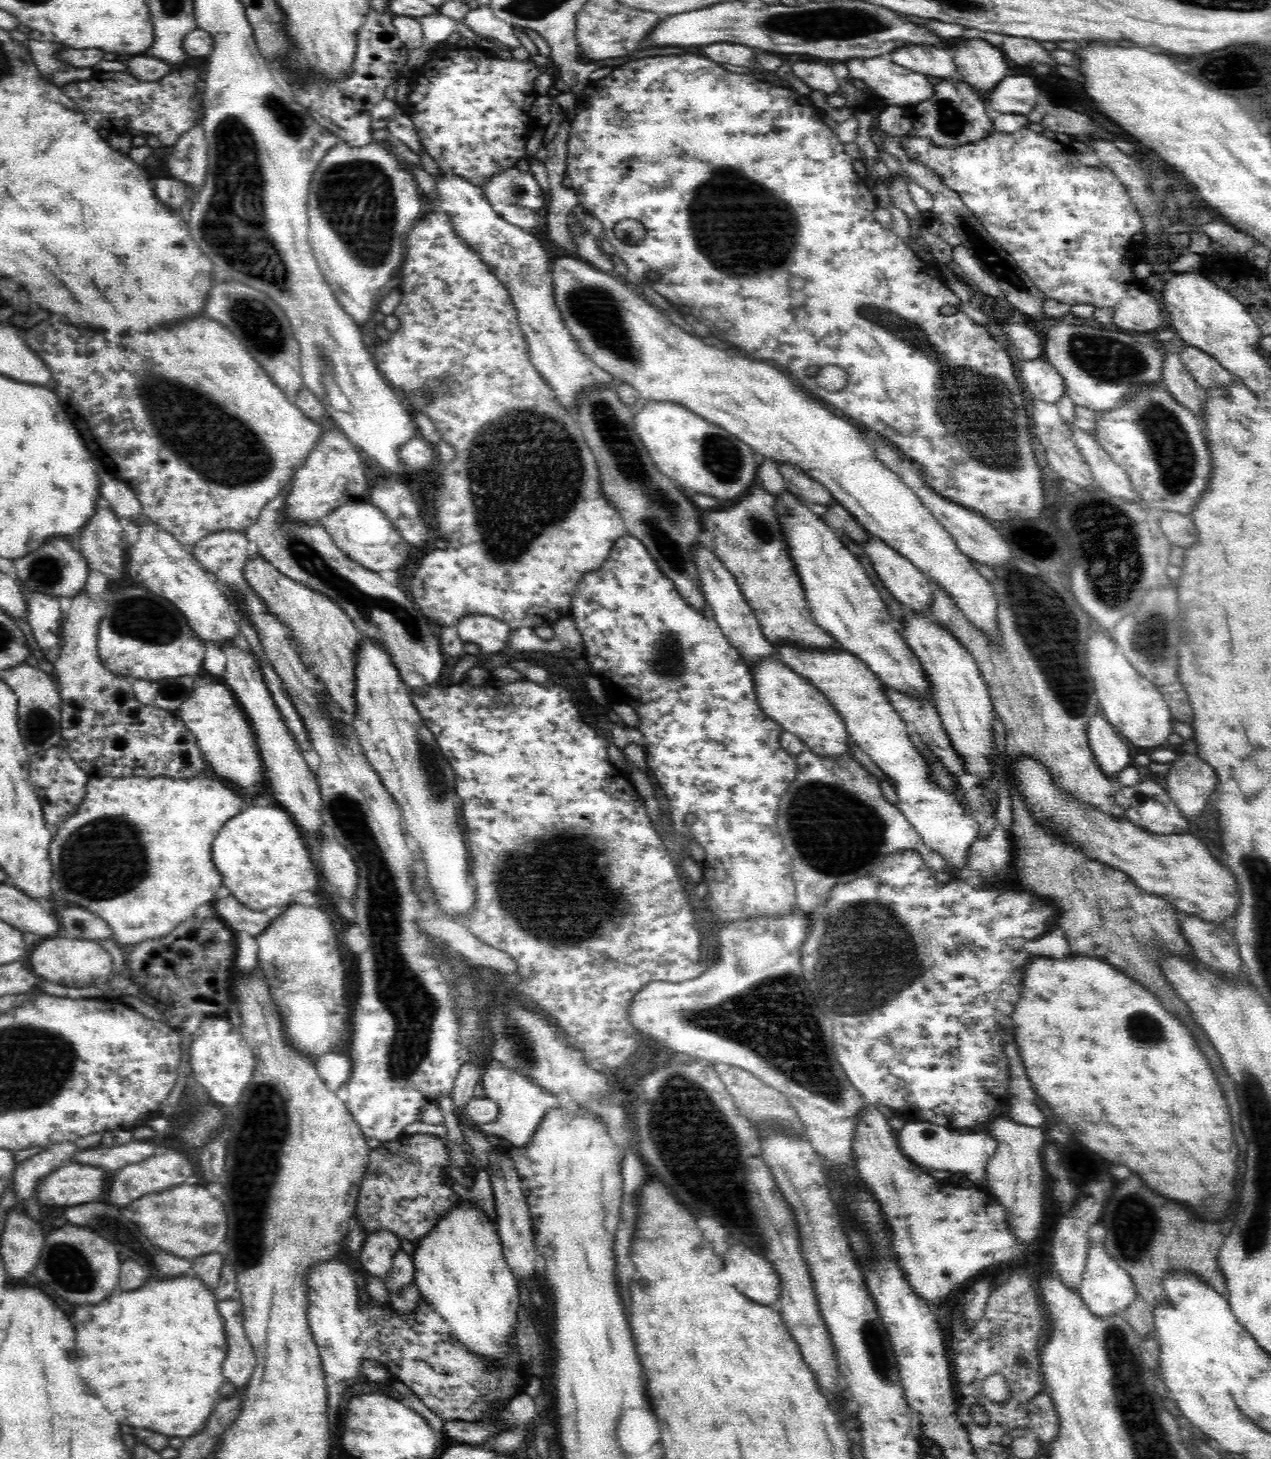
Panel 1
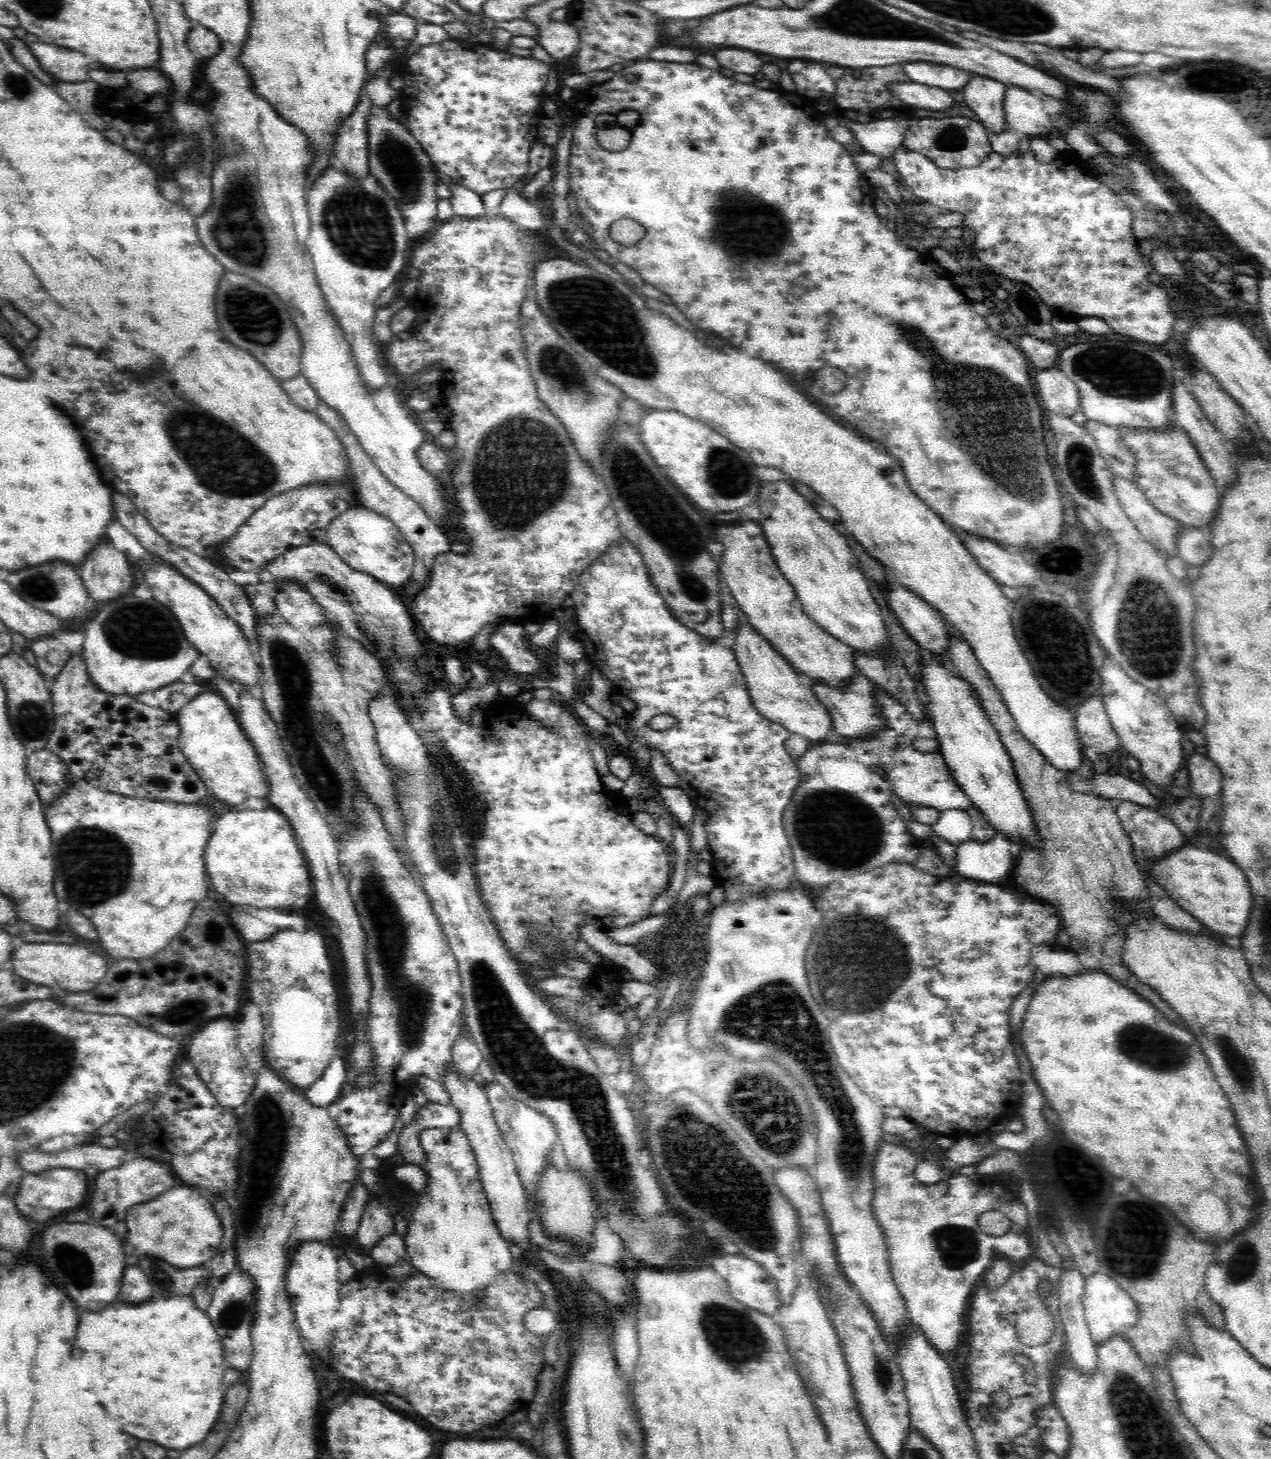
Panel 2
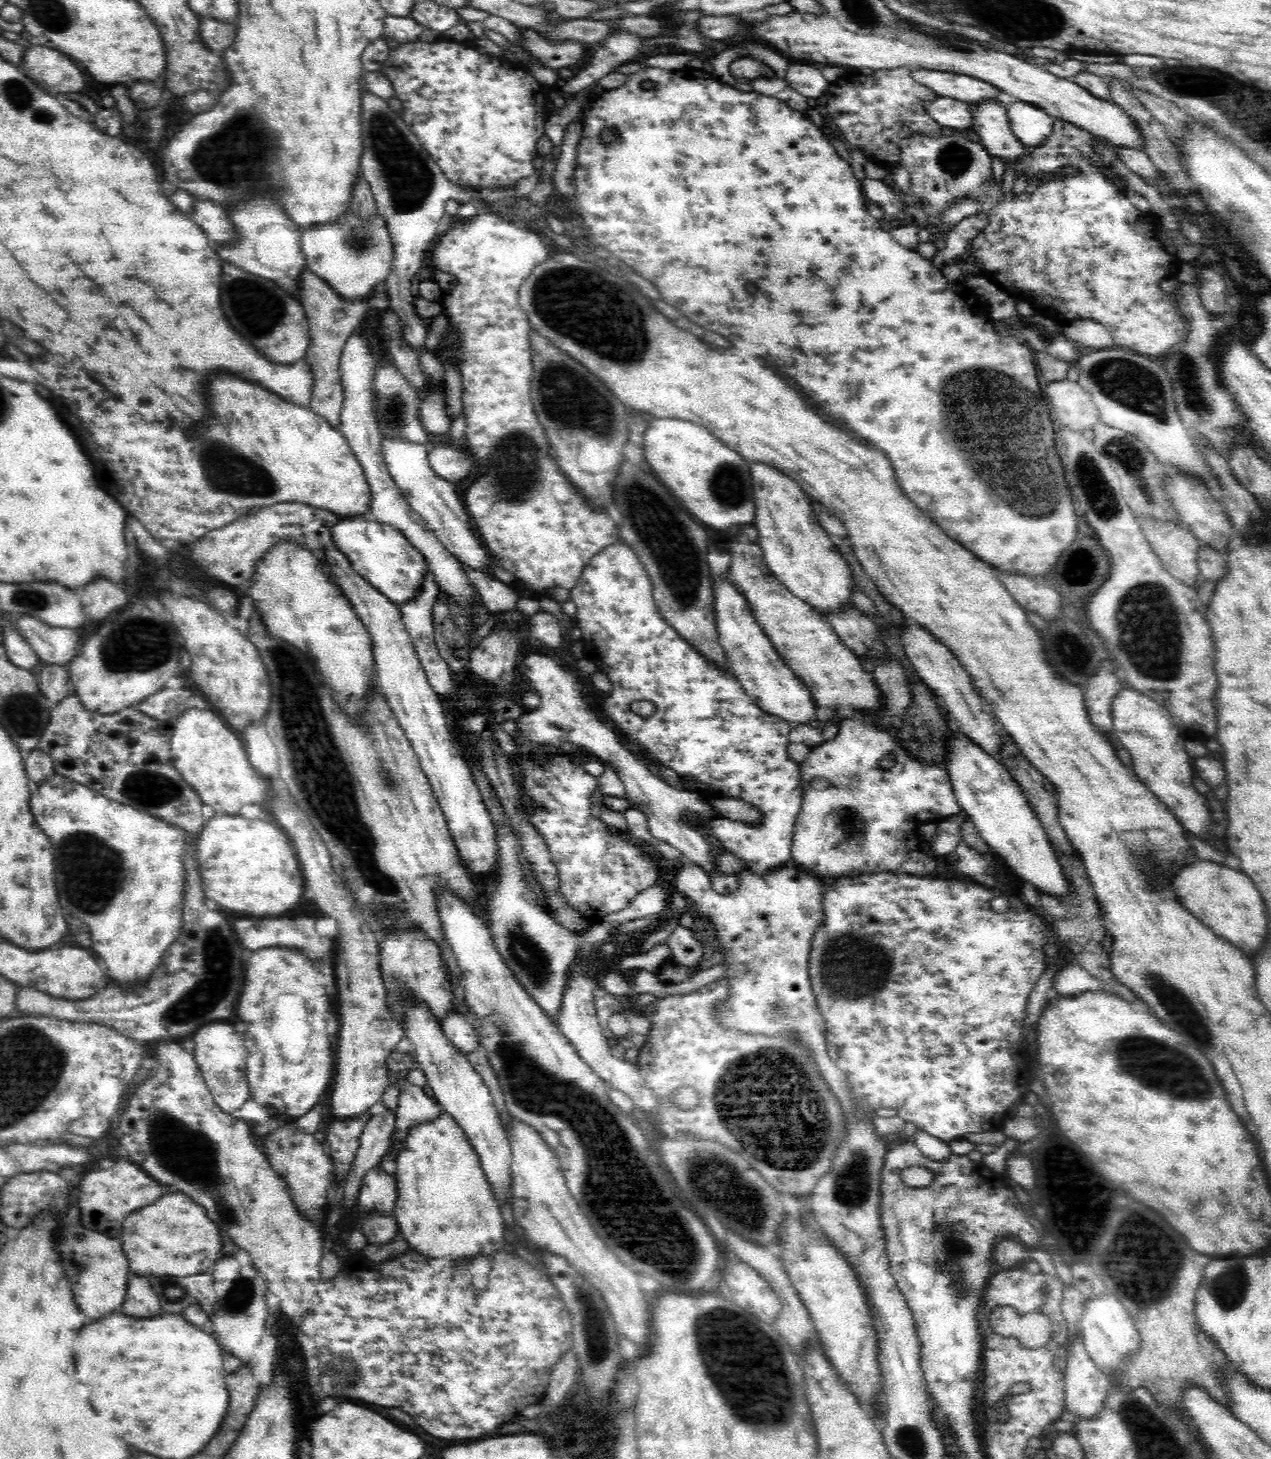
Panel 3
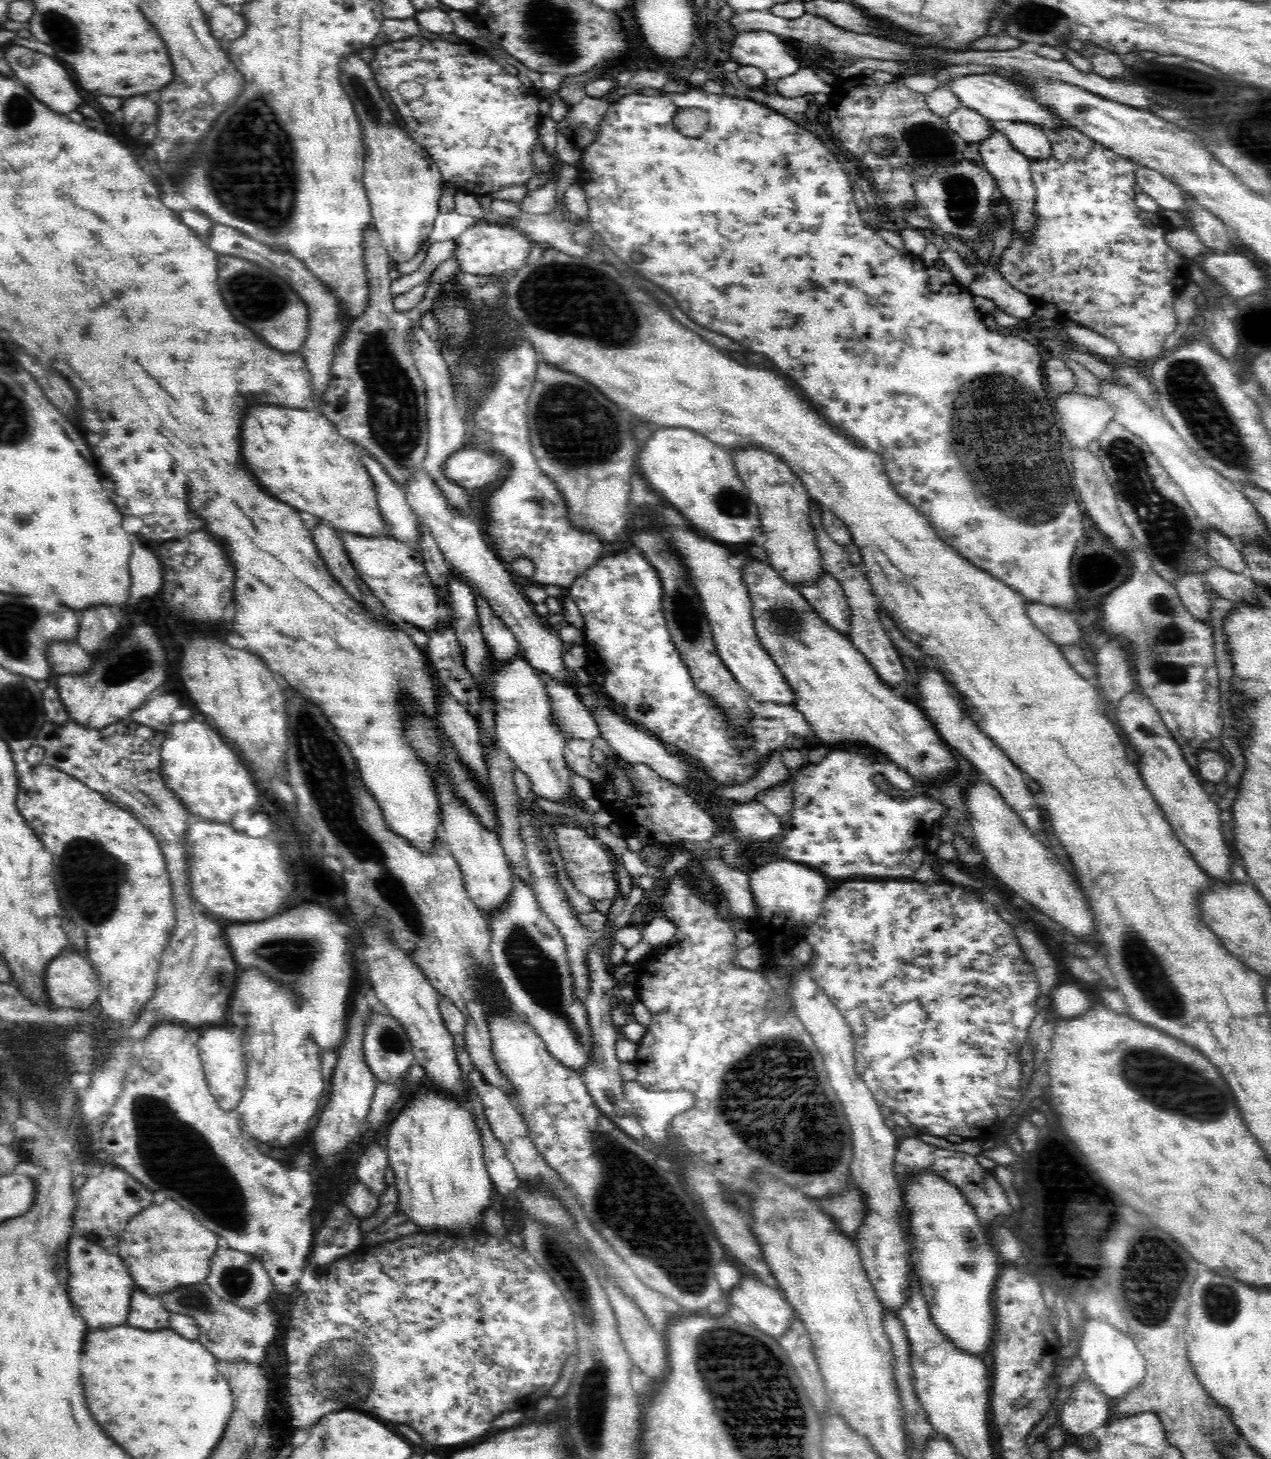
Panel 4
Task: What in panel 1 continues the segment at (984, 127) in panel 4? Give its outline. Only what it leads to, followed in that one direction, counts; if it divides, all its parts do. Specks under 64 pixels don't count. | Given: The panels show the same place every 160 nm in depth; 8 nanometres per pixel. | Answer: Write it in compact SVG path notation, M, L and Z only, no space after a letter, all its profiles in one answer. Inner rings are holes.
M889 56L846 61L845 65L852 80L864 81L866 87L872 89L880 99L884 99L884 103L887 103L888 106L900 105L908 108L922 102L922 100L934 98L934 85L930 84L930 80L924 74L914 73L904 68L904 66L897 65Z

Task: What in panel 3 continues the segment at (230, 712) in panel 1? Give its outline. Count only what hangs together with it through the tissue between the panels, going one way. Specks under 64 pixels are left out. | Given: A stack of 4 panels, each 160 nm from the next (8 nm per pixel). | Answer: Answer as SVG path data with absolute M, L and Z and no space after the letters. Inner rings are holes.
M187 708L183 713L173 721L171 738L169 739L169 756L172 756L173 768L180 773L180 776L184 778L185 784L188 784L189 788L192 788L193 792L196 792L200 800L208 806L212 806L217 813L228 813L231 815L238 815L240 809L244 804L256 804L256 802L262 802L266 798L266 790L272 790L272 788L266 788L266 781L268 780L262 776L250 763L248 755L246 754L245 745L243 739L239 737L239 734L232 732L228 729L228 725L224 724L224 721L220 720L216 714L212 714L212 710L200 710L200 708Z

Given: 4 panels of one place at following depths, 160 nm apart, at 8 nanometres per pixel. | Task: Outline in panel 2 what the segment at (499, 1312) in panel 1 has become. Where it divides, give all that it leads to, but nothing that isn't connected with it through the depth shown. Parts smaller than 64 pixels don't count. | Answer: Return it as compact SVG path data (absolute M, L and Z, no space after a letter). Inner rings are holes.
M456 1126L424 1129L419 1134L419 1139L421 1150L424 1152L425 1156L424 1170L426 1170L428 1176L430 1176L430 1190L422 1194L422 1198L420 1198L420 1202L416 1204L416 1210L414 1210L414 1220L412 1220L410 1226L408 1226L408 1236L406 1236L405 1244L407 1257L413 1268L415 1267L415 1270L422 1271L423 1274L428 1275L428 1278L438 1279L439 1282L444 1283L446 1289L451 1289L452 1291L464 1291L464 1293L472 1290L481 1290L492 1283L493 1280L504 1271L505 1267L512 1266L512 1254L510 1253L509 1242L503 1239L499 1227L496 1226L495 1218L492 1216L487 1194L479 1180L479 1164L476 1160L476 1155L472 1152L472 1145L469 1144L466 1133L464 1133L460 1127Z

